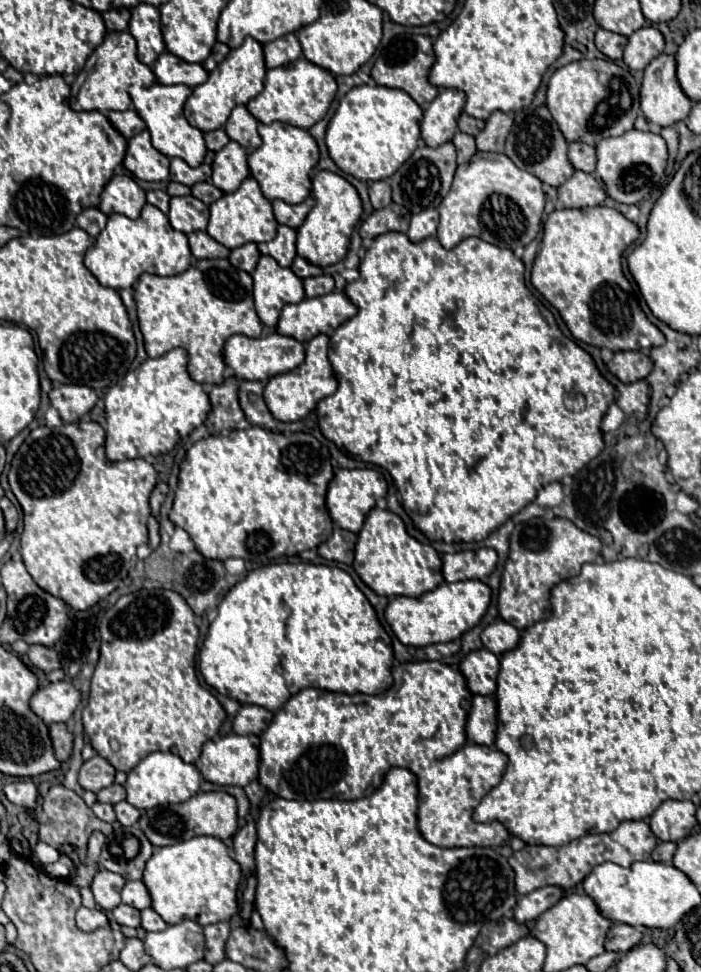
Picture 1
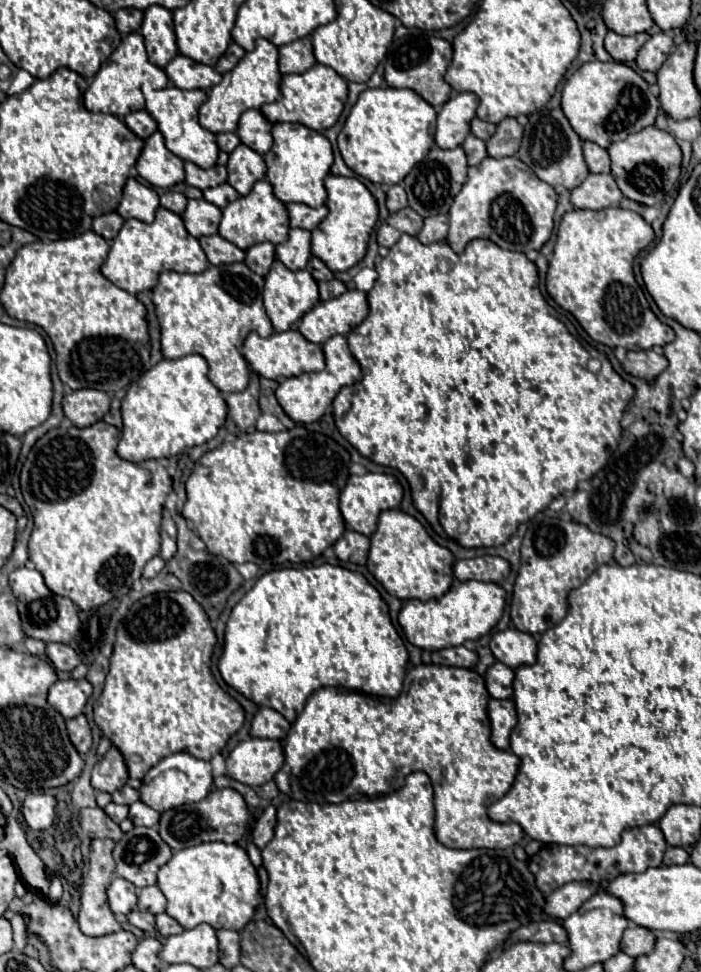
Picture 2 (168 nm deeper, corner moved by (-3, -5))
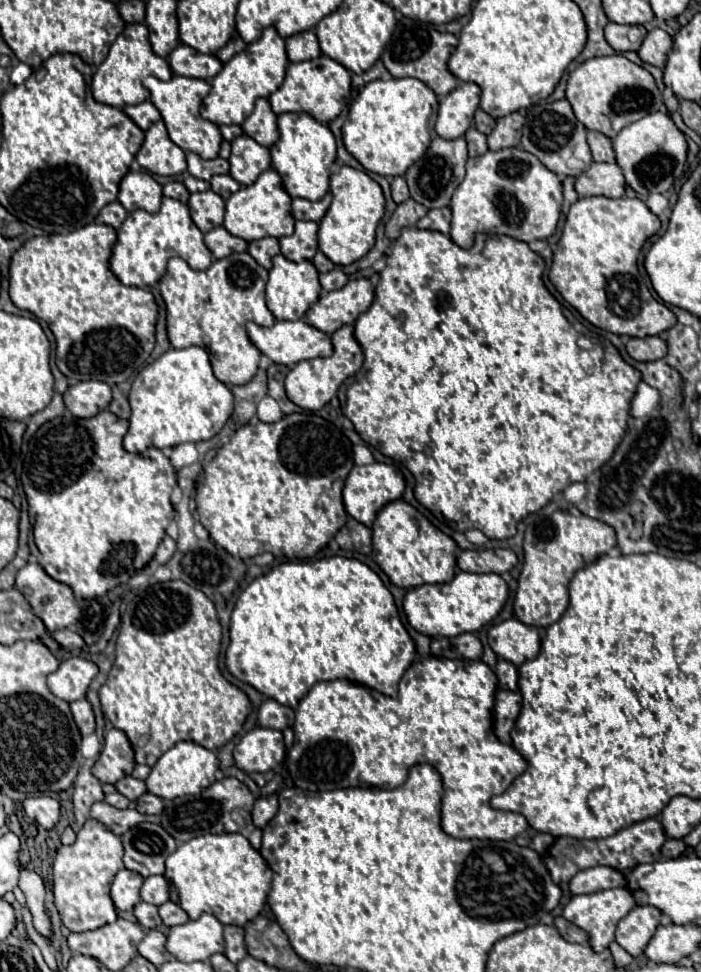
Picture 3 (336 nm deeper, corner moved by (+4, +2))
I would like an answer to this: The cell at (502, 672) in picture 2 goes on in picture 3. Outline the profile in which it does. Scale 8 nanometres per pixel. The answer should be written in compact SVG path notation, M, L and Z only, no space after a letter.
M498 660L496 676L500 690L518 690L518 668L514 664L506 660Z

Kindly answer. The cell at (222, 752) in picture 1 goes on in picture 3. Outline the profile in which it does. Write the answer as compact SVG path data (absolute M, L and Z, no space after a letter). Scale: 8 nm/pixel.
M254 728L234 748L236 766L244 772L268 772L284 760L284 736L280 730Z

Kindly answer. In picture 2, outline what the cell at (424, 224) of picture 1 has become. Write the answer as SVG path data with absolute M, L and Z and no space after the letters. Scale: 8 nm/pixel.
M435 215L435 217L427 217L425 225L421 229L421 233L417 235L417 239L421 243L435 243L435 241L443 241L447 237L447 217L445 215Z

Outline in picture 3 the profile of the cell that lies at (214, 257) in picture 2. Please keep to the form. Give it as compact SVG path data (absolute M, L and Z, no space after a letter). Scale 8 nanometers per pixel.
M218 226L218 228L210 230L210 232L206 232L204 242L206 242L206 246L210 248L210 252L216 258L226 258L226 256L230 256L234 252L244 252L246 250L244 240L232 236L224 226Z

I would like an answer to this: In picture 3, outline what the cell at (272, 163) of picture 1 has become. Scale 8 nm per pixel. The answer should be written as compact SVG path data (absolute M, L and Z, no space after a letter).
M306 112L294 114L280 114L278 116L280 140L270 146L272 152L272 166L282 176L284 188L292 198L306 198L306 200L322 200L330 186L330 166L336 160L336 138L328 124L318 122L314 116Z

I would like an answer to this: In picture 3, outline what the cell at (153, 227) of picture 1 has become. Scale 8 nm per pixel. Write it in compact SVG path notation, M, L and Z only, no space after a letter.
M164 198L160 212L150 214L146 210L134 210L118 228L118 242L114 246L110 268L116 278L126 286L154 286L166 272L166 264L172 256L184 258L190 268L206 270L212 264L212 252L204 244L204 234L194 224L190 208L174 198Z

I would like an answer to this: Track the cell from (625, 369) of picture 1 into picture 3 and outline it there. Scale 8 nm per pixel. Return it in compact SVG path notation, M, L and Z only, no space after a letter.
M654 337L644 338L630 338L626 342L626 350L628 354L634 358L634 360L640 360L640 362L648 362L648 360L657 360L664 357L667 354L667 344L663 341L659 341L658 346L650 346L649 339L654 340Z

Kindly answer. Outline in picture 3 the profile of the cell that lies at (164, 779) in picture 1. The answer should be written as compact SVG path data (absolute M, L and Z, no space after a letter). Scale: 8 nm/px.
M190 740L178 742L174 748L170 748L152 768L150 776L146 778L146 786L150 794L160 796L162 800L172 800L178 796L194 796L202 790L206 790L216 778L218 778L218 756L216 752L202 748L200 744L194 744Z

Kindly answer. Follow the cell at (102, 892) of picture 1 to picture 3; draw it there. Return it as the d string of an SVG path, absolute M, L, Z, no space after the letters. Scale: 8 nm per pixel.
M120 870L112 882L112 902L118 910L132 910L142 898L140 888L144 884L144 876L138 876L130 870Z

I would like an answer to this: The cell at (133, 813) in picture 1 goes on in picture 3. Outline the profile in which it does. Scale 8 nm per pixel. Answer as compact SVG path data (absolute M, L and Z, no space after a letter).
M146 792L144 796L138 798L138 810L142 814L162 814L164 800L158 798L158 796L154 796L154 794L150 794L150 792Z

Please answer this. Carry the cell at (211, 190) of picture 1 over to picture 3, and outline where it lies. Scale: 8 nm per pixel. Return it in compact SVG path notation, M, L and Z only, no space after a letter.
M224 174L224 176L214 176L210 180L210 186L216 194L220 194L224 200L228 200L234 192L238 192L242 186L230 176L230 174Z

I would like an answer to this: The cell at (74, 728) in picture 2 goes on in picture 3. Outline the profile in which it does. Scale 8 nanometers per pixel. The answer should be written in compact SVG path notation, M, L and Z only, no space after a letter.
M82 698L82 700L76 700L70 704L72 708L72 714L74 714L74 720L82 732L82 736L86 734L92 734L96 730L96 718L94 718L94 710L92 710L92 704Z

